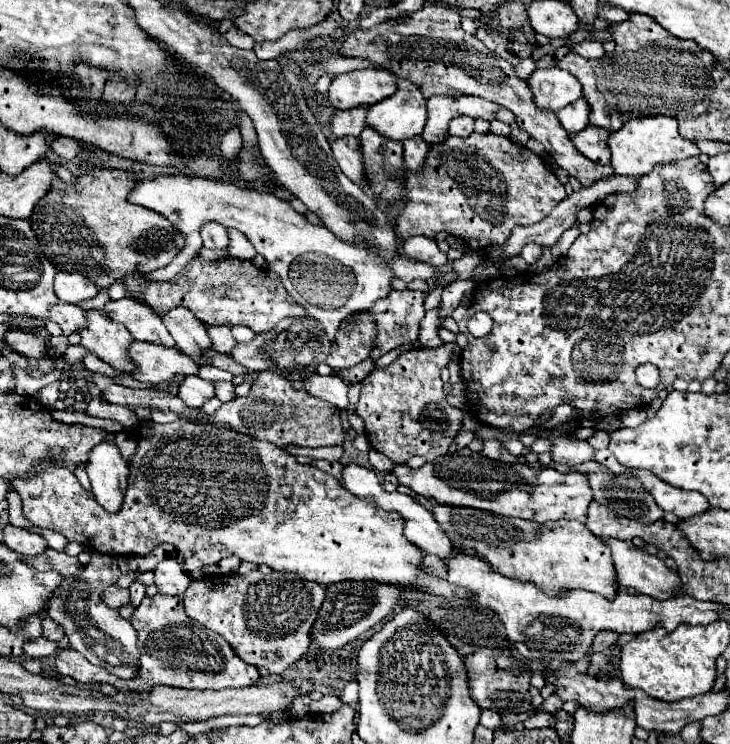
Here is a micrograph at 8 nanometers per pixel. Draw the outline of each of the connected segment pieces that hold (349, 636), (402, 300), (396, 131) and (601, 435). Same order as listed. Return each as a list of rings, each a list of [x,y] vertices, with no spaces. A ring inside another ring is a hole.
[[[338,582],[326,588],[326,600],[320,608],[318,620],[312,628],[312,642],[322,650],[336,650],[356,640],[362,632],[376,626],[386,618],[400,600],[404,590],[398,586],[378,584],[378,582]]]
[[[392,290],[386,298],[378,300],[370,310],[376,316],[378,340],[376,348],[386,354],[402,344],[416,342],[420,332],[420,320],[424,318],[422,290]]]
[[[398,80],[398,94],[402,96],[390,96],[370,106],[366,126],[394,142],[404,142],[406,138],[422,134],[426,122],[426,98],[408,80]]]
[[[594,432],[590,438],[588,438],[588,444],[592,448],[606,448],[610,444],[610,434],[608,432]]]

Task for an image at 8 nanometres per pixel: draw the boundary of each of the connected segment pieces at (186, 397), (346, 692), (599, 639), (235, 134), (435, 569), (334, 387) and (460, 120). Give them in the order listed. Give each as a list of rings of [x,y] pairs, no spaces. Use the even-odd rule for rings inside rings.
[[[186,376],[180,382],[178,396],[192,408],[200,408],[206,400],[214,396],[214,384],[202,380],[200,376]]]
[[[350,682],[342,692],[340,692],[340,702],[342,704],[352,704],[358,700],[358,684],[356,682]]]
[[[612,630],[600,632],[600,634],[596,635],[592,643],[594,652],[602,652],[606,650],[606,648],[612,648],[612,642],[616,642],[618,636],[620,636],[620,634],[618,634],[618,632],[612,632]]]
[[[232,124],[224,134],[222,134],[222,142],[220,142],[220,150],[224,154],[224,158],[234,158],[242,148],[242,136],[236,124]]]
[[[426,556],[424,562],[422,562],[422,570],[424,572],[430,572],[430,574],[436,574],[440,578],[444,578],[448,574],[446,570],[446,564],[438,558],[438,556]]]
[[[312,374],[312,376],[304,378],[302,382],[304,382],[304,390],[310,396],[322,398],[322,400],[338,406],[340,410],[344,410],[348,406],[348,384],[344,380],[340,380],[338,376]]]
[[[458,116],[458,118],[454,118],[452,122],[450,122],[450,134],[452,136],[460,136],[460,138],[466,138],[466,136],[470,136],[472,134],[472,130],[474,130],[474,120],[470,118],[470,116]]]

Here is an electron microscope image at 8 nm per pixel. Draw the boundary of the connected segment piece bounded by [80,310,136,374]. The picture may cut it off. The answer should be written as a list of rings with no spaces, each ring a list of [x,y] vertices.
[[[88,310],[88,328],[80,330],[82,346],[96,354],[102,362],[110,364],[120,374],[132,374],[136,370],[134,362],[130,362],[128,348],[134,338],[130,338],[130,332],[122,326],[112,322],[106,314],[98,314],[98,310]]]

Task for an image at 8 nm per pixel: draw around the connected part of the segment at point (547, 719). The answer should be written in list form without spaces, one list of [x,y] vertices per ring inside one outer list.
[[[538,710],[538,712],[532,712],[526,720],[524,720],[524,726],[526,728],[554,728],[554,714],[552,712],[544,712],[544,710]]]

